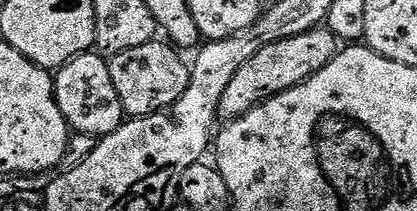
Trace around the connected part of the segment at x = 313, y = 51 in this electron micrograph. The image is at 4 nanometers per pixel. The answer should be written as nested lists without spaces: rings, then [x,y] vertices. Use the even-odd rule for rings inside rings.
[[[326,28],[303,32],[303,36],[291,36],[291,40],[279,40],[279,44],[267,44],[267,48],[255,52],[255,56],[251,56],[251,60],[247,60],[247,64],[243,64],[235,76],[231,76],[231,84],[227,84],[227,90],[223,92],[220,117],[225,120],[238,118],[266,98],[274,98],[276,94],[306,82],[337,55],[338,49],[338,38]]]

